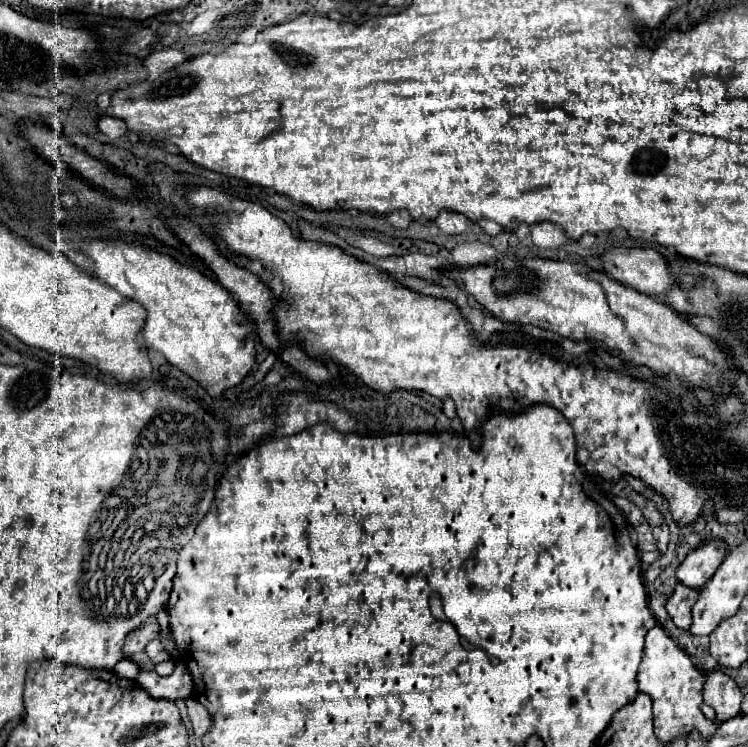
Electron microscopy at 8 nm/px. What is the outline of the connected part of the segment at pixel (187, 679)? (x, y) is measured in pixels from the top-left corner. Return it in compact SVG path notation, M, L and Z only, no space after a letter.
M183 664L175 666L175 672L167 678L159 676L155 670L145 670L139 666L139 684L153 696L153 698L163 698L163 700L187 700L193 690L191 674Z

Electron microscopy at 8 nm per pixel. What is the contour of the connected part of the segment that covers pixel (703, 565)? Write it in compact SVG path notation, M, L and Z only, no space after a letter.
M711 540L701 548L693 550L677 568L677 580L689 588L703 588L715 574L723 558L727 556L727 546L721 540Z

